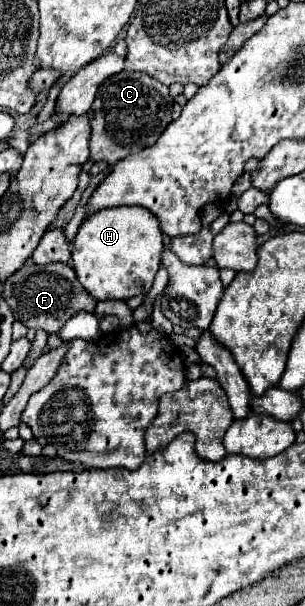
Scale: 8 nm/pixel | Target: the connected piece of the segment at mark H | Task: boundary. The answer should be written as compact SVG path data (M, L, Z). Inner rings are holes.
M115 207L115 209L101 209L91 213L79 227L73 243L71 243L71 267L77 273L81 285L93 295L97 301L105 299L123 299L127 301L133 295L149 293L155 273L161 265L163 253L163 233L153 213L145 211L143 207Z

